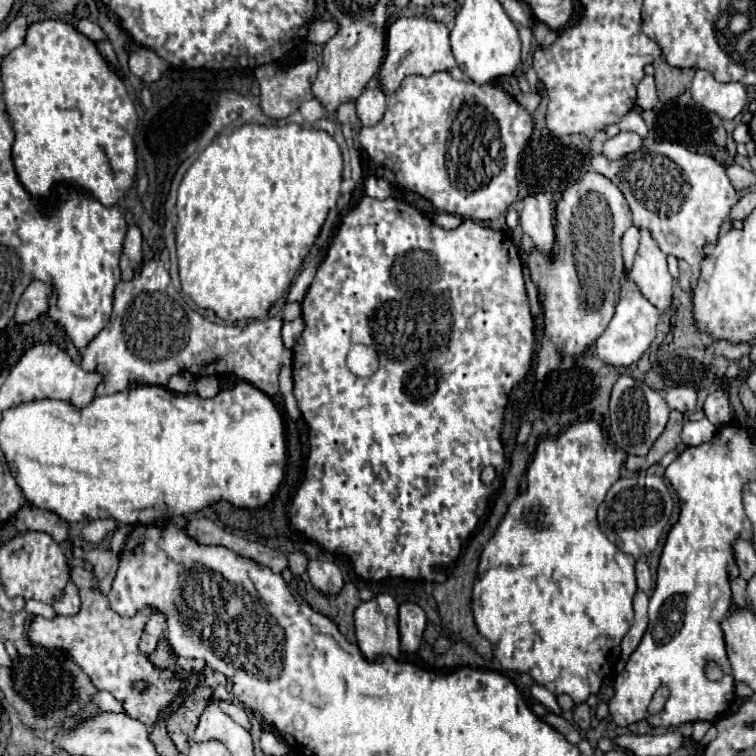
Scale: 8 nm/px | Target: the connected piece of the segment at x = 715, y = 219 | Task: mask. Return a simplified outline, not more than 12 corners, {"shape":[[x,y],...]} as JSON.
{"shape":[[672,142],[590,168],[636,228],[700,276],[738,194],[726,168]]}

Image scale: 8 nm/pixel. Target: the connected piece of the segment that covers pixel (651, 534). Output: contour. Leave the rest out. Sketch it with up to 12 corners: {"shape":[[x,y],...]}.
{"shape":[[620,478],[598,508],[606,538],[642,558],[674,502],[666,480]]}

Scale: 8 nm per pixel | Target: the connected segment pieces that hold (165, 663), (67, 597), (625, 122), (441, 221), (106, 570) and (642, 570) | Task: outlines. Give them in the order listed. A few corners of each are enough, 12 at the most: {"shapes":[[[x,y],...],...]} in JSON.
{"shapes":[[[164,638],[150,654],[156,668],[178,670],[172,648]],[[68,582],[60,600],[52,608],[62,616],[80,612],[80,596],[72,582]],[[636,110],[620,120],[620,130],[648,132],[642,114]],[[438,214],[434,224],[442,228],[458,228],[462,224],[460,216]],[[94,548],[84,558],[94,564],[100,592],[108,594],[120,558]],[[644,560],[636,564],[638,588],[650,596],[654,590],[650,568]]]}

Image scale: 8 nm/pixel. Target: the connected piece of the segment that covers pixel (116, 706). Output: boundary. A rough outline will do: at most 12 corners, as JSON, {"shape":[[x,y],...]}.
{"shape":[[96,692],[92,702],[106,712],[120,712],[122,704],[108,692]]}

